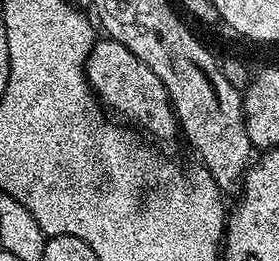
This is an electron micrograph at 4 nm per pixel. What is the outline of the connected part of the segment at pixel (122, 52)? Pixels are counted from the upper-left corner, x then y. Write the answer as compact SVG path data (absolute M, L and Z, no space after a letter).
M109 39L95 40L86 60L86 79L99 102L111 114L119 113L114 115L123 122L137 127L143 134L151 133L158 141L170 141L174 136L179 136L178 116L174 113L174 106L170 104L164 83L160 83L156 71L140 63L140 59L136 59L136 55L128 51L128 47Z

